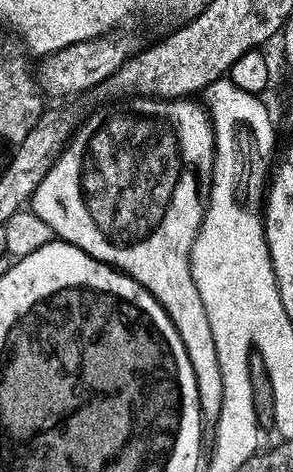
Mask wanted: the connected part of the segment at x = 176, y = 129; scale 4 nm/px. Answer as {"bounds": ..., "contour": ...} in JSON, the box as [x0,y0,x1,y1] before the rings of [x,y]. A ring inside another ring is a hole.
{"bounds":[31,96,223,422],"contour":[[[130,96],[118,100],[117,105],[105,105],[97,109],[85,122],[76,126],[75,132],[56,157],[50,170],[43,176],[31,198],[31,208],[47,227],[51,227],[54,238],[66,241],[69,245],[79,247],[87,255],[105,265],[112,265],[131,279],[135,279],[148,293],[167,311],[171,323],[179,331],[179,339],[183,339],[183,347],[187,351],[187,359],[191,359],[191,371],[195,371],[195,387],[199,391],[201,416],[206,422],[216,422],[223,407],[223,371],[219,367],[219,351],[215,349],[215,338],[211,335],[211,322],[207,319],[207,310],[203,307],[203,299],[199,297],[199,287],[191,275],[189,256],[191,247],[199,235],[199,227],[205,218],[205,206],[209,199],[209,188],[213,182],[213,160],[215,159],[215,139],[213,138],[213,123],[204,104],[196,105],[193,99],[161,100],[158,97]]]}

